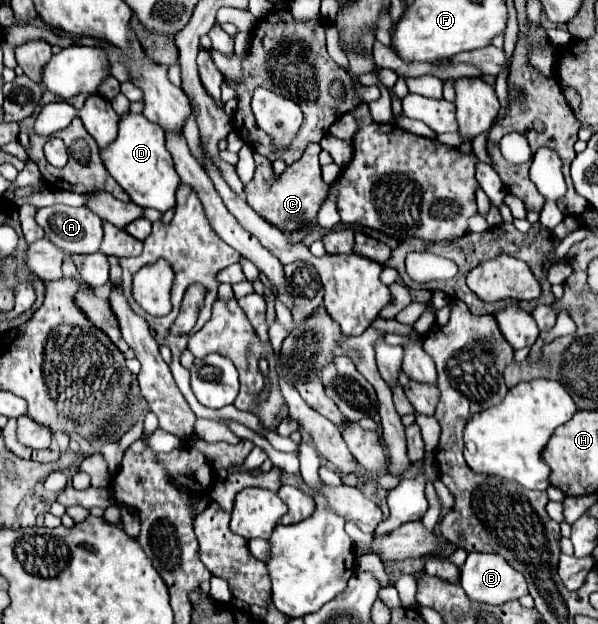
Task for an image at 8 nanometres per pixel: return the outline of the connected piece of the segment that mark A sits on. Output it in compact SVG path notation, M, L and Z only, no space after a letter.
M52 205L36 211L36 223L44 229L46 237L60 249L68 253L96 253L102 243L102 219L88 207L68 207Z

